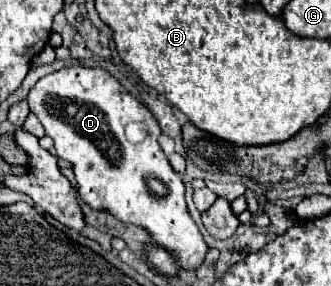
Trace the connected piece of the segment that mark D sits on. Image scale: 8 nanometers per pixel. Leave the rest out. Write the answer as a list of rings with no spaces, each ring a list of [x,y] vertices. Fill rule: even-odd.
[[[69,65],[41,77],[27,95],[31,113],[37,115],[45,133],[55,141],[55,151],[61,159],[69,161],[77,179],[79,197],[93,209],[103,209],[115,215],[119,221],[141,225],[165,247],[179,263],[181,269],[199,269],[209,251],[203,235],[191,219],[185,205],[185,187],[181,177],[173,171],[163,155],[157,139],[161,135],[157,119],[147,107],[143,107],[133,95],[105,69],[87,69],[81,65]]]

